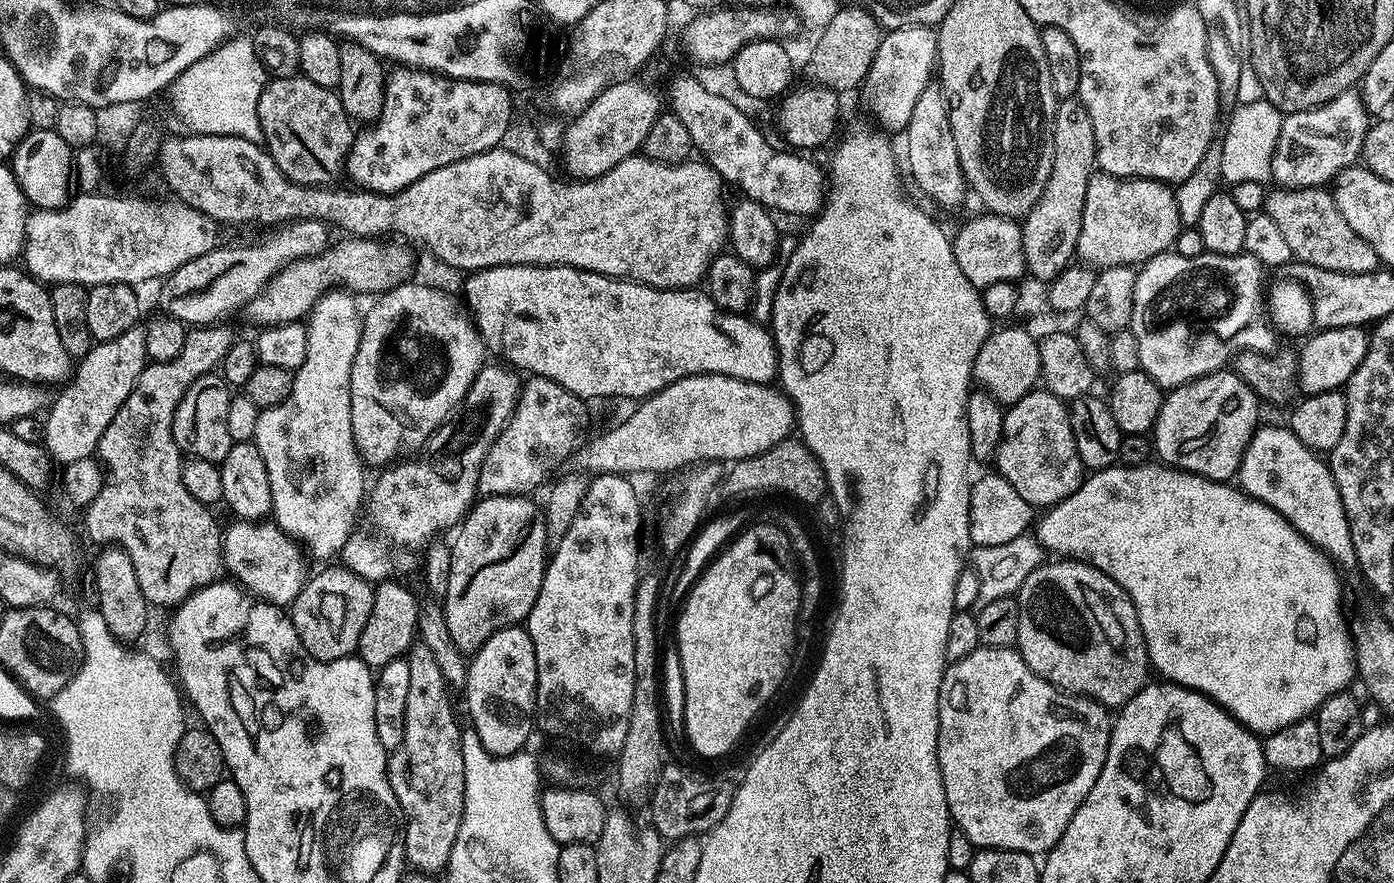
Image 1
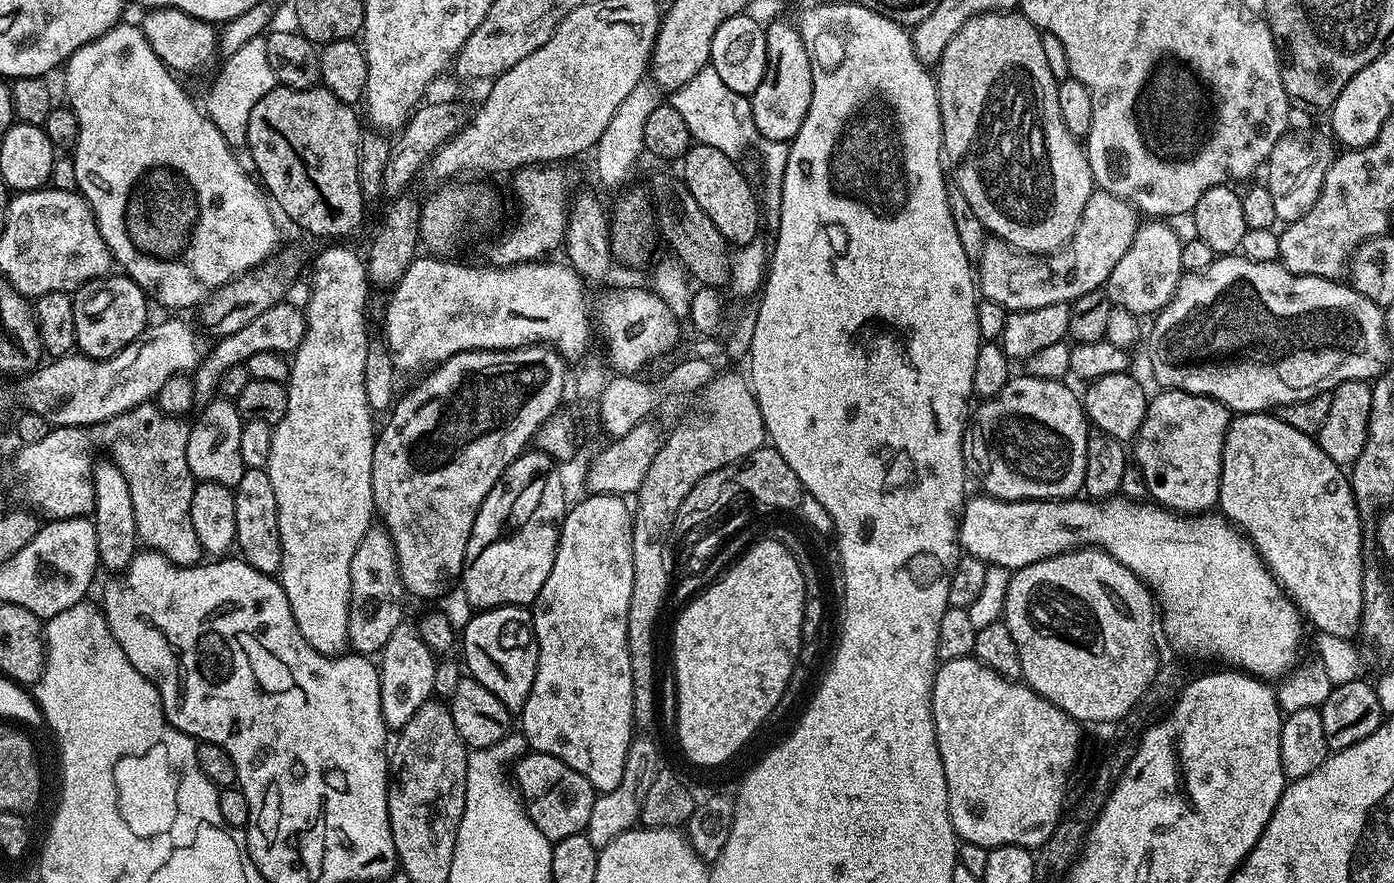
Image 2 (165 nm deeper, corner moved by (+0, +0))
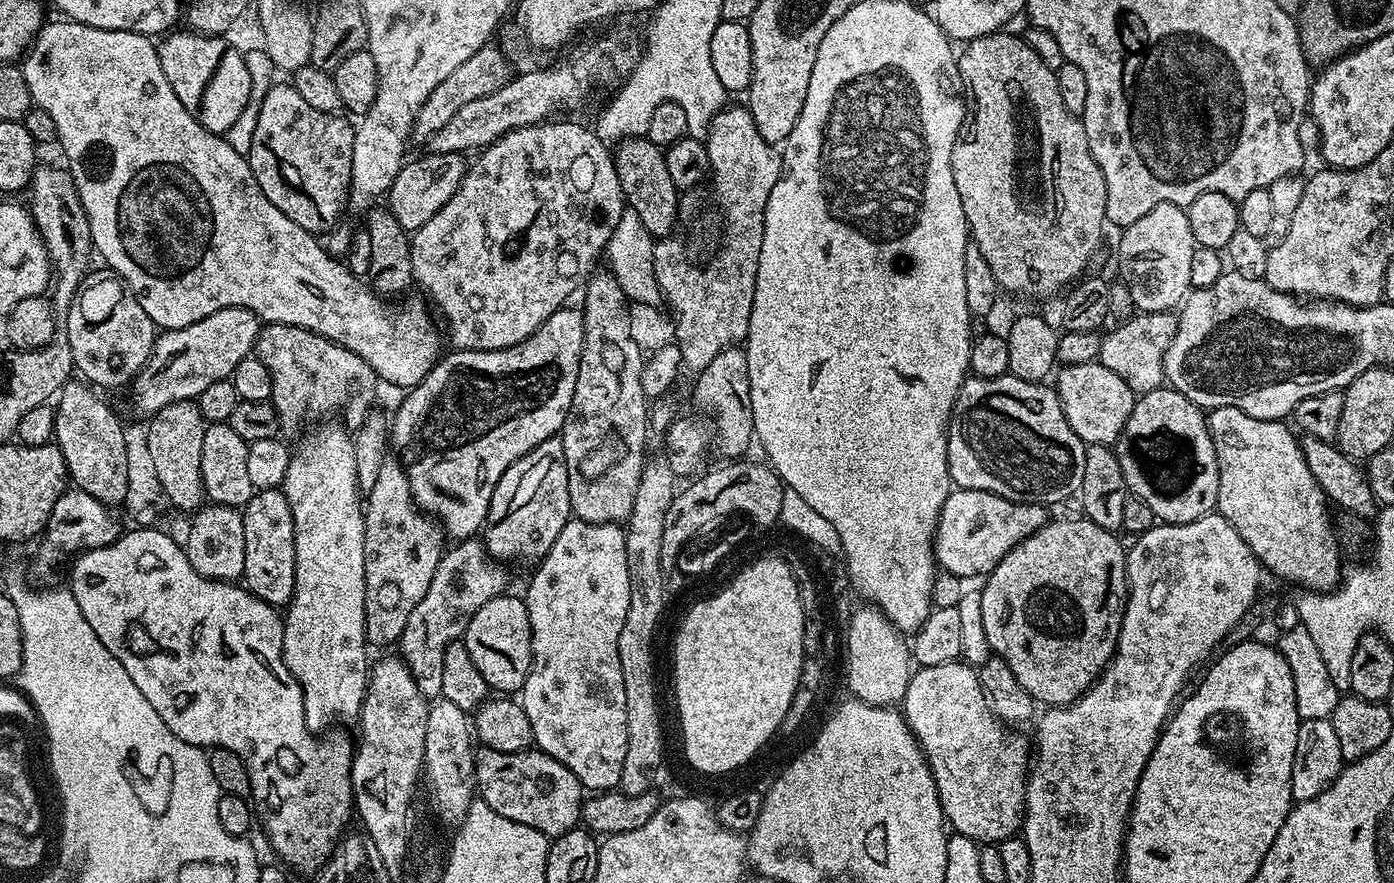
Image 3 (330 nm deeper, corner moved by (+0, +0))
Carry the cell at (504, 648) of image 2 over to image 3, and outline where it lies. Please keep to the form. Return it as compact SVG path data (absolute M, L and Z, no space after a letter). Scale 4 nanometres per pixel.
M511 594L495 596L470 618L470 626L463 634L463 642L470 658L474 658L474 666L478 666L478 674L487 682L489 689L500 694L516 694L521 691L532 665L532 631L528 606Z

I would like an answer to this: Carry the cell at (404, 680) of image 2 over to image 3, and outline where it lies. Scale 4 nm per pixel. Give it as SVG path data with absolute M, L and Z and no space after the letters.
M479 539L461 540L453 543L445 551L438 562L438 570L434 570L434 578L430 578L430 590L422 597L422 602L410 610L410 618L406 622L406 630L402 630L398 641L398 652L403 660L408 663L410 674L414 674L414 682L418 682L418 690L429 698L440 696L442 690L442 661L446 658L446 646L452 640L463 637L464 631L470 626L470 618L490 602L490 598L505 595L508 576L504 573L505 565L497 562L488 555L488 549Z

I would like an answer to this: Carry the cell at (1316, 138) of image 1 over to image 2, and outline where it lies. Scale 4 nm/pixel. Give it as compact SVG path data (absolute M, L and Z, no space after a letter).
M1285 134L1280 137L1274 150L1270 150L1266 165L1266 186L1274 197L1274 214L1280 222L1291 222L1308 213L1322 190L1324 175L1328 173L1328 167L1334 159L1334 151L1328 145L1327 135L1316 136L1313 140L1308 136L1292 135Z

